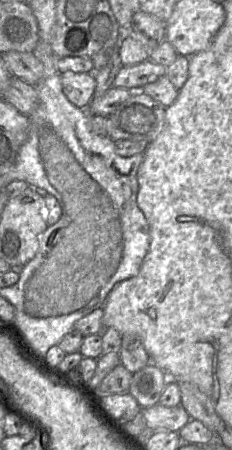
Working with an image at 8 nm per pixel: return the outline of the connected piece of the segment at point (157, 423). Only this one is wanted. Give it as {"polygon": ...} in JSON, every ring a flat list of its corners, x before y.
{"polygon":[[158,403,142,409,142,414,146,421,146,427,153,428,156,431,178,432,190,421,189,414,181,405,165,407]]}

